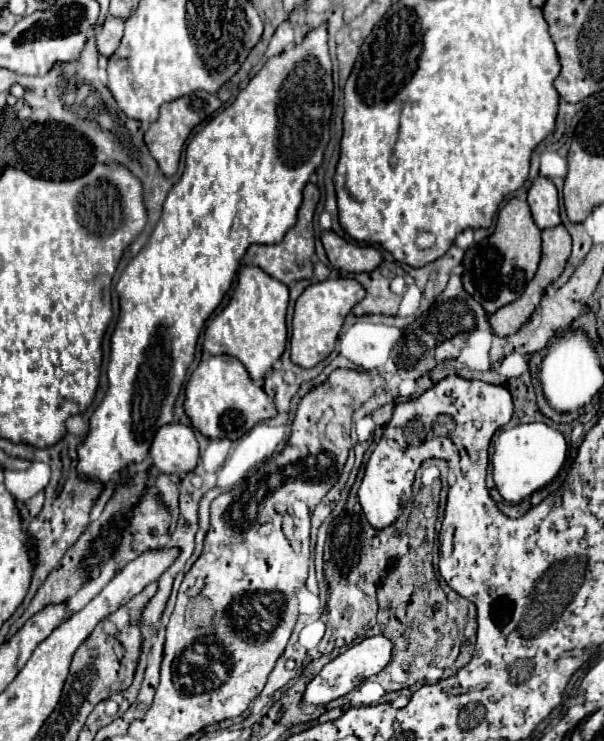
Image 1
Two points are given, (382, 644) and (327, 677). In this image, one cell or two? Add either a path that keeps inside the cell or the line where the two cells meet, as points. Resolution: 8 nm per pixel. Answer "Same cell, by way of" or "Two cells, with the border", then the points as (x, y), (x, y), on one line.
Same cell, by way of (356, 656)

